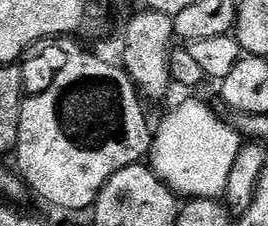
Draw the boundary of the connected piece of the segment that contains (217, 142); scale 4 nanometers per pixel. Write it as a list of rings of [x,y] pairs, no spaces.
[[[193,98],[184,106],[171,108],[166,112],[166,121],[157,125],[152,136],[149,167],[161,178],[179,197],[191,200],[218,200],[225,197],[228,186],[228,174],[232,174],[232,166],[242,149],[244,140],[238,135],[235,127],[228,128],[224,121],[205,104],[200,98]]]

